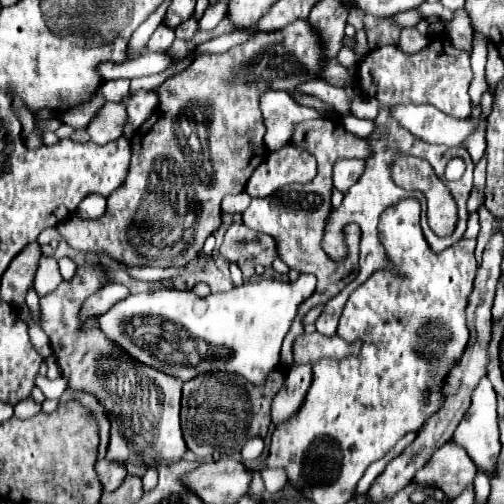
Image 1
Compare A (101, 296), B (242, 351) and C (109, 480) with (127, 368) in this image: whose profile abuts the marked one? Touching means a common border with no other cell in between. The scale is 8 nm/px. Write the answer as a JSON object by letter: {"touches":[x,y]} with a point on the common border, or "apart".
{"A":{"touches":[85,300]},"B":{"touches":[132,357]},"C":{"touches":[115,461]}}

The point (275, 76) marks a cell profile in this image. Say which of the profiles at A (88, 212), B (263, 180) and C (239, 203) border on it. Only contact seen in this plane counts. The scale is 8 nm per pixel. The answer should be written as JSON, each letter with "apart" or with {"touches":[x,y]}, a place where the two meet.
{"A":{"touches":[93,218]},"B":{"touches":[254,171]},"C":{"touches":[225,196]}}

